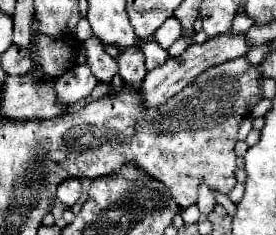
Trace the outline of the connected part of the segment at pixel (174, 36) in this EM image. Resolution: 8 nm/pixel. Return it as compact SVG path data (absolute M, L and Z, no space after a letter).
M169 17L169 19L155 31L155 41L157 41L163 49L169 49L179 37L181 37L181 33L179 33L179 19L177 19L177 17Z

